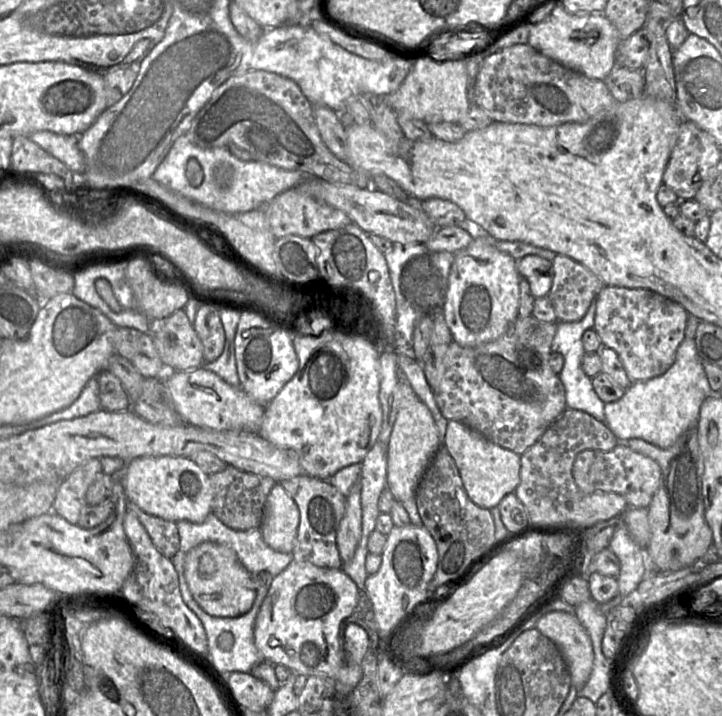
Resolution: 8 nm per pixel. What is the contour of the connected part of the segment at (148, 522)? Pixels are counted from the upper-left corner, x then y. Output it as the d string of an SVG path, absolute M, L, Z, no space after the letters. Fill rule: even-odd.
M128 500L127 509L135 513L157 550L171 560L180 548L177 524L149 515Z

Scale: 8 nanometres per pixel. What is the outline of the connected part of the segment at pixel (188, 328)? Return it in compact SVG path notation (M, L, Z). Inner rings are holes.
M184 309L150 322L149 333L166 369L187 371L204 363L202 342Z

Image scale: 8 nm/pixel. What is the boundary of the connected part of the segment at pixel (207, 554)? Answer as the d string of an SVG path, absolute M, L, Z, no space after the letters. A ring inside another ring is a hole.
M204 542L191 549L184 563L184 575L189 591L207 614L234 618L247 613L256 598L259 581L241 564L235 552L224 545Z

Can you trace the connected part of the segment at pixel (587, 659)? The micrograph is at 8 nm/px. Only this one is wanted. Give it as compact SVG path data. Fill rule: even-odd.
M552 611L535 627L559 649L571 676L571 686L579 692L589 680L594 652L591 638L574 613Z

